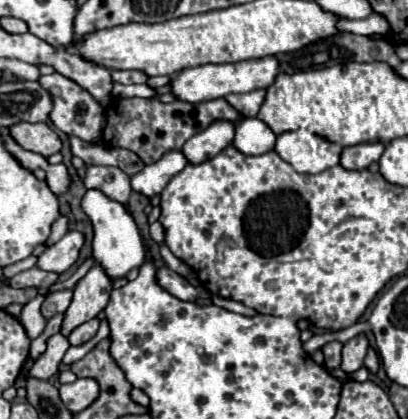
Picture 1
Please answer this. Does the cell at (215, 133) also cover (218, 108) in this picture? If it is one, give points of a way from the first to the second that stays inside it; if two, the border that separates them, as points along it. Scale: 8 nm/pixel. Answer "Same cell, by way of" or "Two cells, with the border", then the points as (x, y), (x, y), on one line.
Two cells, with the border (182, 150), (183, 145), (193, 135), (204, 131), (213, 121), (227, 120), (236, 122)

